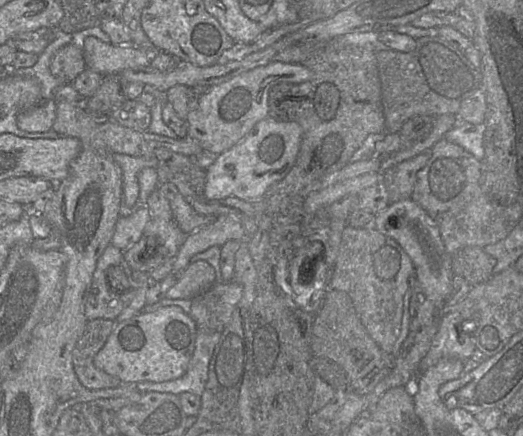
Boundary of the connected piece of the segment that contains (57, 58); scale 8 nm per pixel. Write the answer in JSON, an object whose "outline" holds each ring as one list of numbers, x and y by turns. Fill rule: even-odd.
{"outline":[[68,44,59,49,51,59,51,74,62,84,73,81,87,69,83,48,78,44]]}

